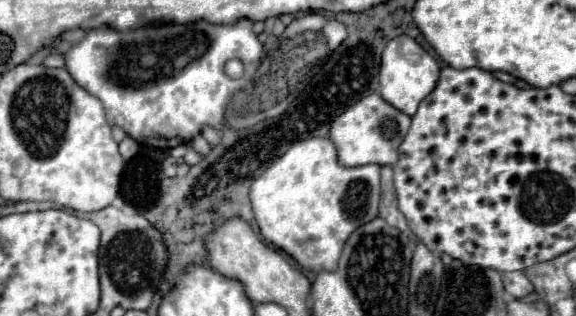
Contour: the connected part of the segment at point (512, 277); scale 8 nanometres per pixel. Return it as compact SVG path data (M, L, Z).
M522 271L504 273L504 275L502 275L502 281L504 281L504 289L506 289L514 299L522 299L522 297L534 293L532 281L530 281Z

